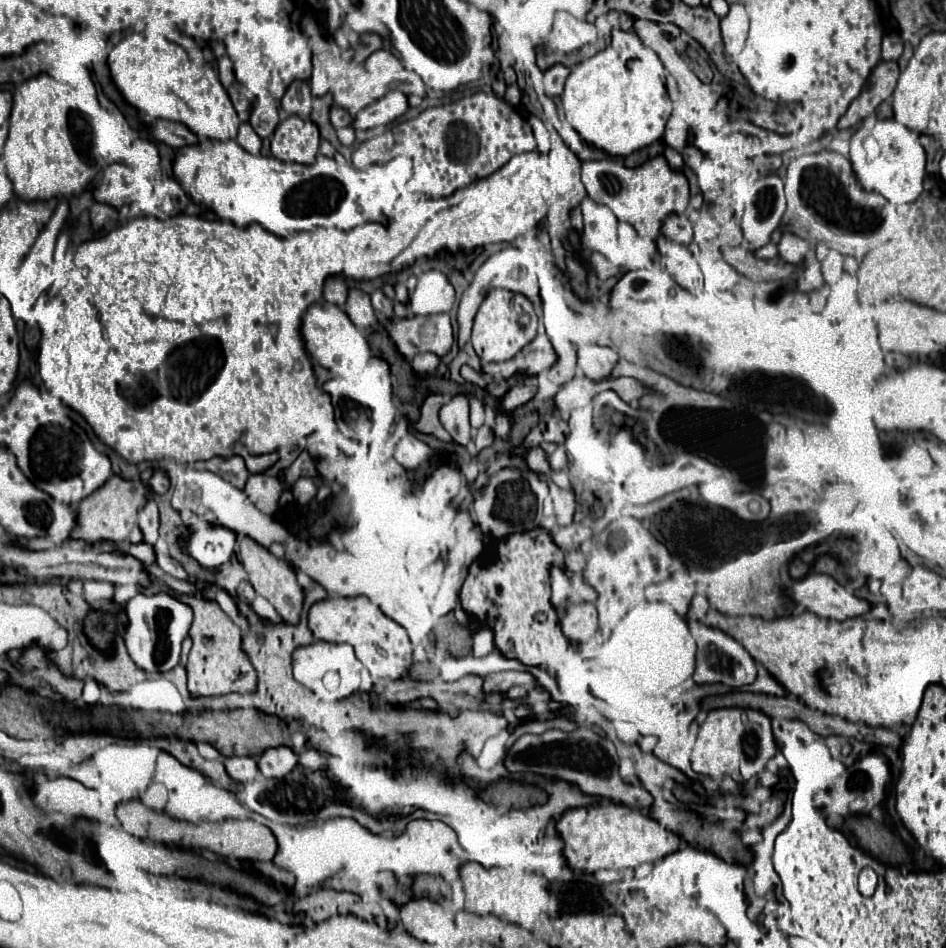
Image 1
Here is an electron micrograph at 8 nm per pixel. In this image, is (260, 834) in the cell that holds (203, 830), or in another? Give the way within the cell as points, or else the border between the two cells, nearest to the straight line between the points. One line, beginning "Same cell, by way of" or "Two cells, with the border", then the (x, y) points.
Same cell, by way of (230, 842)

